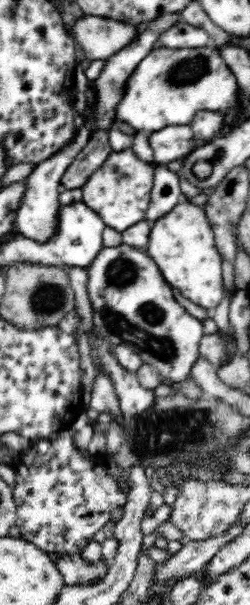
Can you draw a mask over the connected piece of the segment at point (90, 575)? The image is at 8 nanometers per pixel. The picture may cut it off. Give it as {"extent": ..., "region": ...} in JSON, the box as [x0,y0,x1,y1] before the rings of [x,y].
{"extent":[56,554,110,586],"region":[[[79,554],[57,557],[56,564],[67,586],[99,583],[110,568],[104,557],[99,561],[87,561]]]}

